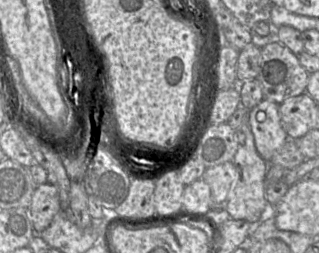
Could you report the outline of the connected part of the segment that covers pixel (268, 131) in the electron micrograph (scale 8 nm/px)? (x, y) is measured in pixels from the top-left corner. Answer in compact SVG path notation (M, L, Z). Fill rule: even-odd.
M263 99L248 111L248 123L259 155L269 163L275 153L289 139L280 116L279 105Z

